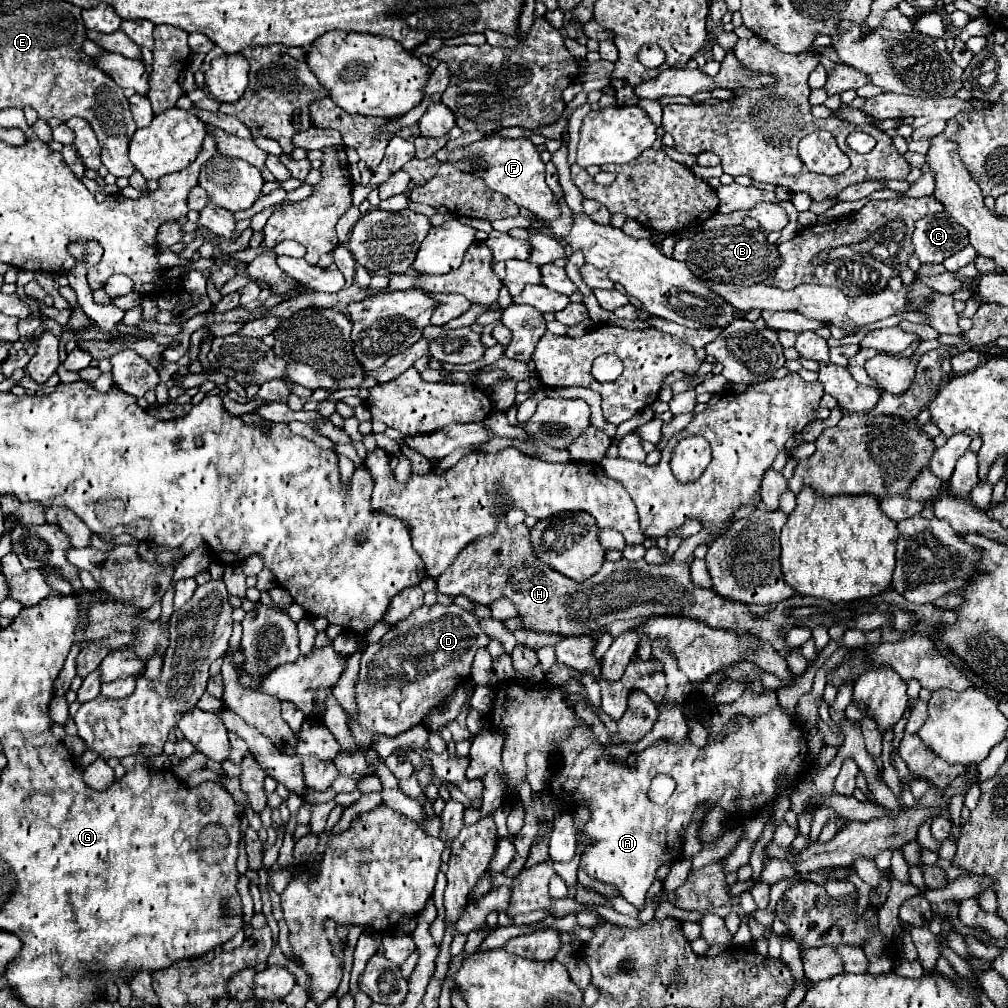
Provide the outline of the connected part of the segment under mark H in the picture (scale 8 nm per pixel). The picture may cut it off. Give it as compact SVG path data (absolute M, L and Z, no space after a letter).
M501 505L497 509L495 533L469 543L469 547L455 557L451 567L439 575L437 591L453 597L465 595L481 605L491 605L493 601L505 597L517 607L525 629L547 633L555 631L563 637L587 635L619 619L637 619L645 615L689 615L693 619L701 619L713 629L719 627L729 631L757 633L783 657L789 651L789 647L783 645L785 635L781 635L773 623L759 621L743 603L721 599L717 593L713 593L713 589L695 587L689 579L689 567L685 563L671 561L665 565L651 565L645 559L621 559L615 563L605 561L593 579L583 583L567 579L539 559L539 555L533 551L529 527L525 523L507 527L507 511L509 509Z

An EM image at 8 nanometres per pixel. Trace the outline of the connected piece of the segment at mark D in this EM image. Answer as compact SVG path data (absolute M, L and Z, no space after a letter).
M435 603L433 607L419 607L413 611L407 619L393 625L377 643L371 643L361 657L361 671L355 687L357 697L357 719L349 721L349 727L355 735L355 741L359 745L369 747L371 737L377 733L383 733L387 737L395 737L409 727L423 723L423 719L439 707L447 697L453 695L453 691L463 685L471 677L471 665L473 657L479 649L485 649L489 645L491 637L481 629L479 619L465 609L459 609L457 605L445 607L441 603Z

